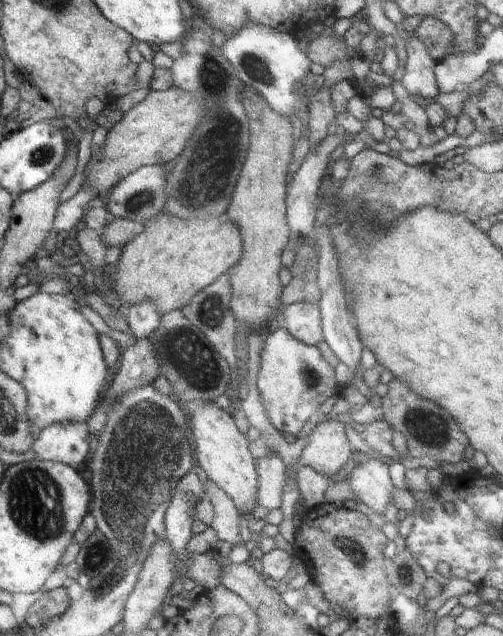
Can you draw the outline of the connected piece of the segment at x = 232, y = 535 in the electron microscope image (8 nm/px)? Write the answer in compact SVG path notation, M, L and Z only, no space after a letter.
M206 482L205 485L205 491L211 498L213 508L211 530L215 530L217 540L236 546L239 542L238 522L241 518L240 512L231 502L231 498L221 491L221 488L217 488L213 482Z

